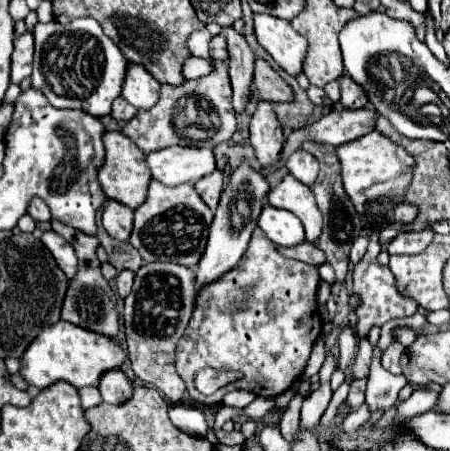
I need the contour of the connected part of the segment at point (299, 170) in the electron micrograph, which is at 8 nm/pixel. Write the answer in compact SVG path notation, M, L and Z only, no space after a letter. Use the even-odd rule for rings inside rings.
M304 149L292 153L288 157L288 163L286 163L286 169L298 177L304 185L312 185L312 181L316 181L316 173L320 171L318 167L318 161L314 159L314 155L306 153Z

